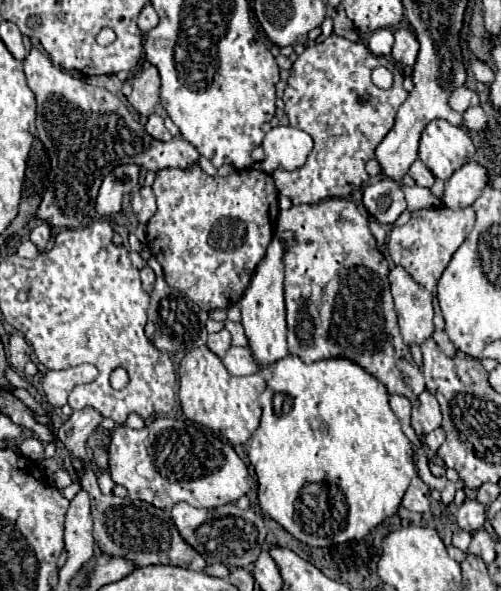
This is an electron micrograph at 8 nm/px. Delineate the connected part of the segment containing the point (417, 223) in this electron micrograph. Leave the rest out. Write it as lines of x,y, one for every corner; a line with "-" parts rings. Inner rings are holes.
446,206
416,210
416,212
412,212
412,218
404,226
392,228
386,248
388,248
394,264
404,266
418,284
422,284
426,290
434,292
438,278
446,270
448,262
452,260
454,252
460,248
464,238
470,234
472,226
474,226
474,210
470,206
462,208
462,210
450,210

